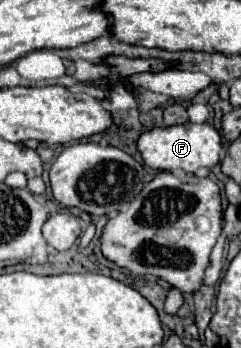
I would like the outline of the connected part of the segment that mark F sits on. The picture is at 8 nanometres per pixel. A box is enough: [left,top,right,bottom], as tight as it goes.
[137,124,223,174]

